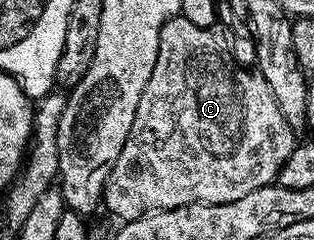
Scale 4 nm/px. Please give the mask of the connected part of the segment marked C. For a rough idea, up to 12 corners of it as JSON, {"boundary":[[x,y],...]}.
{"boundary":[[163,23],[111,175],[122,222],[235,203],[295,144],[216,28]]}

